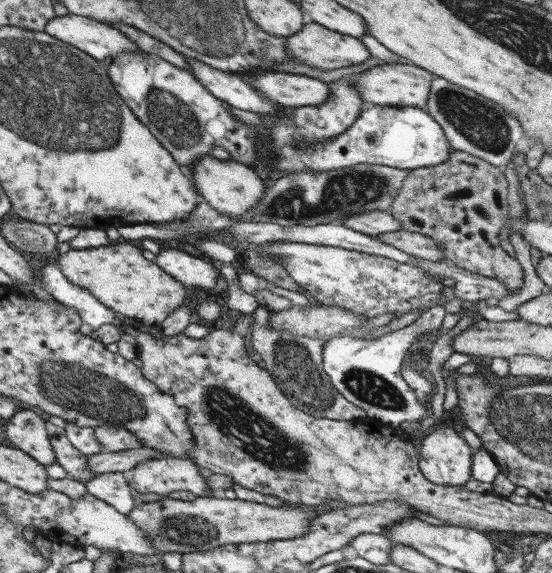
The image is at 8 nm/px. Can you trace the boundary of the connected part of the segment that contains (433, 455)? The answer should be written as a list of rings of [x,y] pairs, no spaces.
[[[440,426],[421,440],[418,468],[433,484],[460,486],[470,479],[472,453],[460,433]]]

